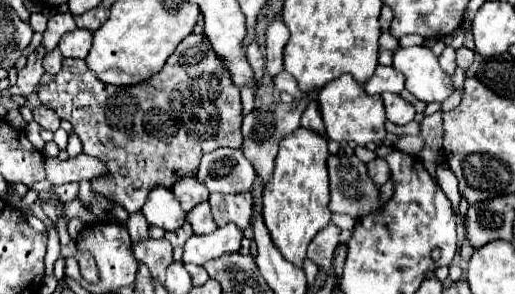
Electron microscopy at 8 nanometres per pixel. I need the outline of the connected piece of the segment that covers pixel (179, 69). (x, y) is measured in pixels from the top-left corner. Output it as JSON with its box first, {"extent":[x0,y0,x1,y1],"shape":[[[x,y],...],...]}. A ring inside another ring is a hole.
{"extent":[37,33,243,213],"shape":[[[191,33],[185,37],[167,59],[165,67],[147,83],[133,87],[103,85],[95,79],[95,73],[89,71],[83,59],[65,59],[55,79],[49,85],[39,87],[37,95],[45,107],[59,115],[59,119],[67,119],[73,125],[73,131],[79,133],[87,155],[95,155],[111,167],[111,175],[107,175],[107,179],[97,179],[93,189],[127,209],[127,213],[141,211],[153,187],[161,185],[171,189],[179,177],[195,177],[199,161],[205,153],[219,147],[241,147],[243,143],[243,105],[239,89],[231,83],[231,77],[223,71],[223,65],[219,65],[219,57],[211,51],[211,43],[207,43],[205,35]]]}

